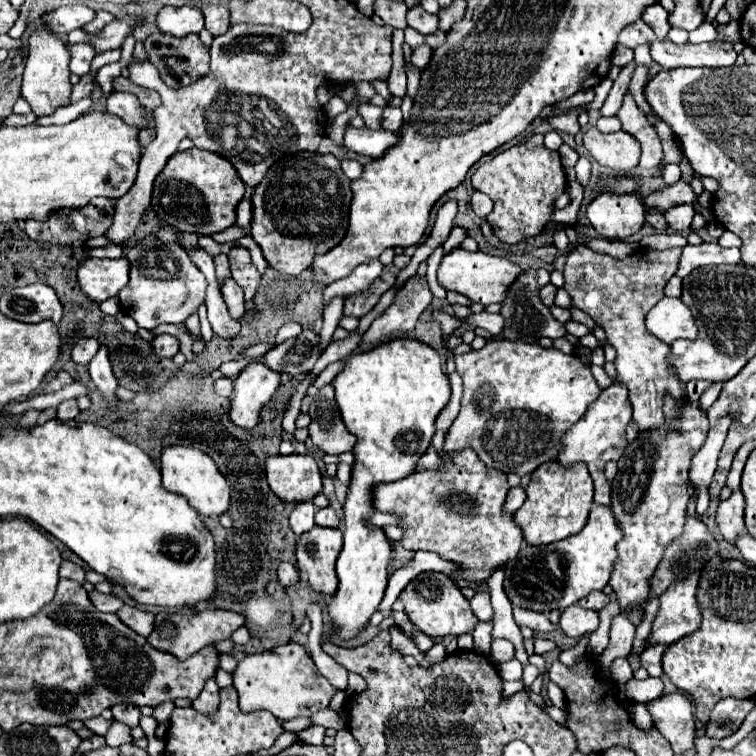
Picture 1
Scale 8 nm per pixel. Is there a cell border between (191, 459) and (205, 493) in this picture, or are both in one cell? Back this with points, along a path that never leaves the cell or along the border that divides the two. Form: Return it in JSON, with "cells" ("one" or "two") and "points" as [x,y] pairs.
{"cells":"one","points":[[196,476]]}

